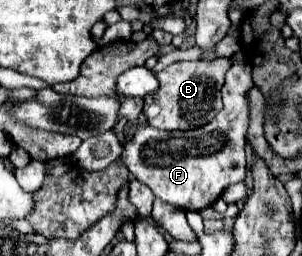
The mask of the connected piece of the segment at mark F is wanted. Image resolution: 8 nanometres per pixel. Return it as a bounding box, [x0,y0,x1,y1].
[122,61,252,211]

